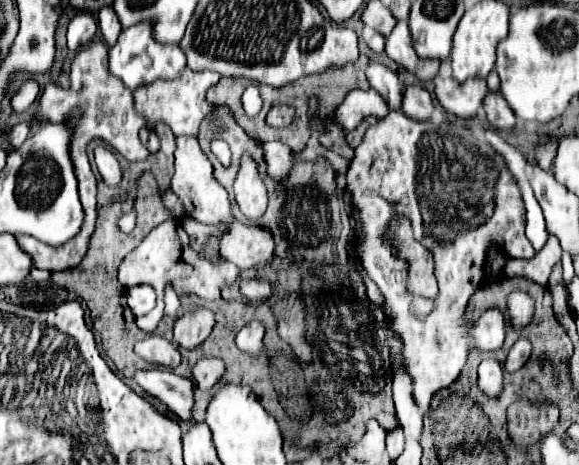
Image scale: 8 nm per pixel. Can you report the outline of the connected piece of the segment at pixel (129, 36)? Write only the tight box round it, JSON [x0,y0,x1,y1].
[109,25,187,89]

